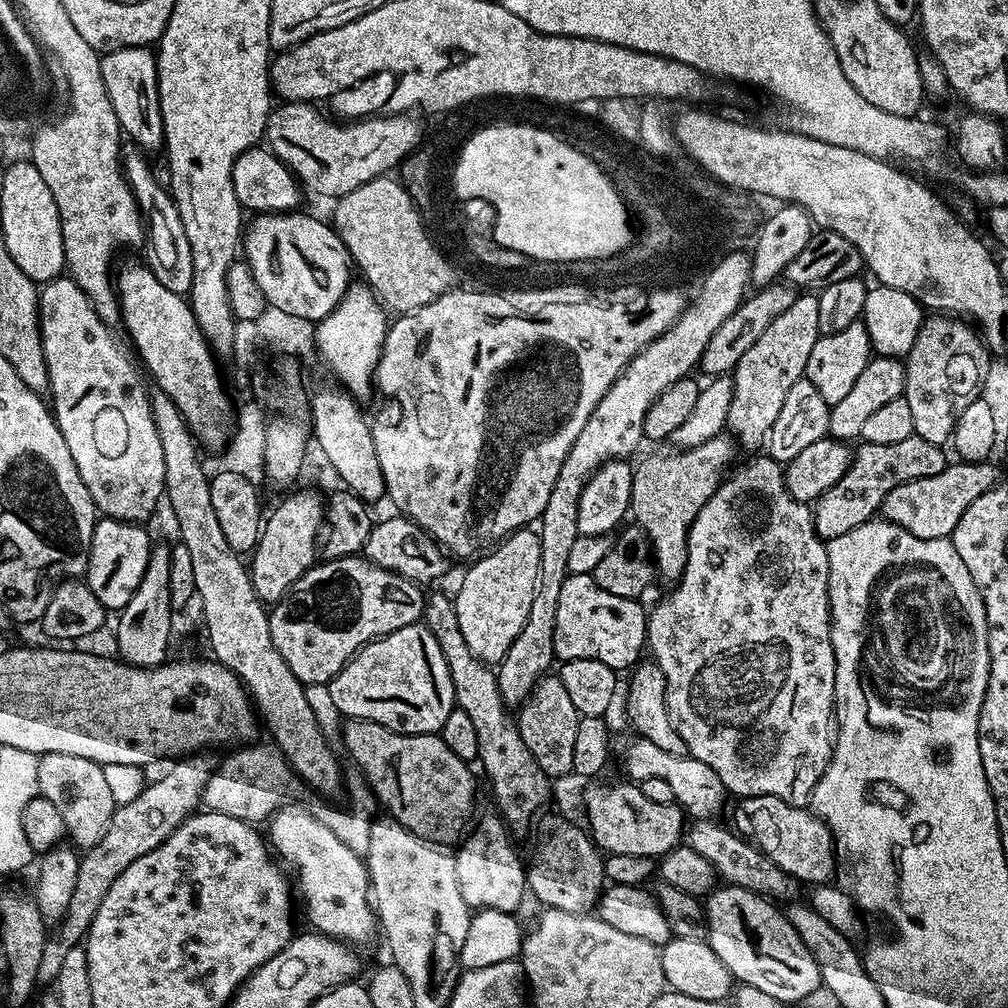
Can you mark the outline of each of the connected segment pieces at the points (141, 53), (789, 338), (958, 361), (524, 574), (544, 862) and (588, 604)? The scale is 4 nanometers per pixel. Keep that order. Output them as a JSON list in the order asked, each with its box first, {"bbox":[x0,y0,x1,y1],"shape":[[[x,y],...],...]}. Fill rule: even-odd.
[{"bbox":[101,47,164,149],"shape":[[[151,47],[119,48],[101,55],[102,82],[106,82],[106,94],[110,94],[110,106],[118,114],[123,135],[133,140],[141,149],[159,149],[164,143],[162,110],[156,81],[156,54]]]},{"bbox":[727,298,821,448],"shape":[[[797,298],[790,309],[770,324],[758,342],[746,350],[732,371],[735,382],[734,398],[727,416],[727,429],[743,448],[756,448],[765,443],[772,431],[776,418],[790,391],[790,387],[804,376],[806,361],[821,335],[818,322],[818,299]],[[784,328],[784,336],[776,336]]]},{"bbox":[902,314,994,446],"shape":[[[932,314],[925,319],[904,365],[906,382],[902,399],[910,402],[915,435],[941,446],[951,441],[962,410],[981,399],[987,370],[994,361],[988,355],[990,349],[983,335],[967,319],[951,314]]]},{"bbox":[454,526,539,665],"shape":[[[525,526],[499,541],[487,554],[481,555],[473,563],[477,564],[461,578],[460,589],[454,592],[458,630],[462,630],[462,638],[466,638],[466,646],[470,646],[470,650],[474,650],[477,658],[485,664],[499,665],[504,652],[510,650],[510,642],[514,642],[514,638],[518,638],[519,632],[522,631],[522,626],[526,623],[526,614],[530,614],[530,602],[534,602],[539,561],[539,535],[531,527]]]},{"bbox":[526,814,606,913],"shape":[[[559,814],[543,816],[534,828],[536,845],[532,848],[532,861],[529,859],[526,864],[527,891],[544,908],[591,913],[606,887],[605,857],[579,823]]]},{"bbox":[554,574,648,670],"shape":[[[570,574],[564,580],[562,595],[558,597],[558,618],[554,622],[554,650],[557,657],[561,661],[594,658],[598,662],[606,662],[606,666],[617,670],[631,669],[641,659],[640,651],[642,653],[645,651],[648,635],[646,608],[640,603],[639,599],[622,598],[618,594],[602,590],[602,586],[598,586],[598,582],[591,574],[586,576]]]}]

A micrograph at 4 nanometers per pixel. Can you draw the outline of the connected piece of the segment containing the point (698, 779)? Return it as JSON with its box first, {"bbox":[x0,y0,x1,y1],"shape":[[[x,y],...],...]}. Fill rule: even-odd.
{"bbox":[624,736,728,820],"shape":[[[638,736],[630,743],[624,752],[624,768],[631,781],[640,783],[646,778],[661,778],[669,783],[670,790],[674,793],[674,802],[694,820],[713,820],[719,817],[728,791],[722,778],[704,762],[699,762],[689,756],[672,755],[668,751],[659,749],[654,742]]]}

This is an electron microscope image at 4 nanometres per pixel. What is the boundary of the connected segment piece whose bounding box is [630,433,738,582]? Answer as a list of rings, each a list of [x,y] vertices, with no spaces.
[[[720,433],[700,446],[656,452],[633,467],[630,516],[648,535],[652,559],[656,562],[661,581],[675,582],[680,579],[688,557],[688,528],[694,522],[698,510],[706,506],[720,481],[725,479],[729,471],[728,463],[736,450],[738,448],[733,439]]]

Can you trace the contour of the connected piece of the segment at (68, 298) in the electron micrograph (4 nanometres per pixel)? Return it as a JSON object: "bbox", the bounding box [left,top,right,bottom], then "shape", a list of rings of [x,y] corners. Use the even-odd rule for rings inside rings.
{"bbox":[38,274,165,523],"shape":[[[63,274],[56,279],[45,283],[39,289],[38,299],[40,301],[40,337],[42,338],[42,354],[46,358],[46,370],[48,371],[48,392],[50,399],[50,408],[56,417],[58,430],[62,430],[62,438],[66,438],[66,446],[70,449],[71,457],[74,458],[75,466],[78,468],[78,474],[82,477],[90,496],[96,504],[97,511],[105,517],[114,518],[123,522],[145,523],[154,512],[159,500],[163,499],[165,482],[165,463],[163,461],[162,442],[158,442],[158,430],[154,430],[154,418],[152,417],[152,402],[149,389],[144,389],[145,377],[141,369],[134,363],[133,357],[124,353],[124,348],[118,341],[112,337],[113,329],[98,318],[94,306],[88,300],[88,296],[75,284],[72,277]]]}

